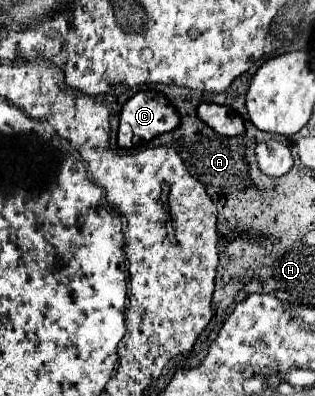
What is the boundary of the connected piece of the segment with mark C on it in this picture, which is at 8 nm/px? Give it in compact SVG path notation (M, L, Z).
M137 92L125 102L119 116L117 146L137 148L151 138L179 126L179 116L169 100L159 92Z

